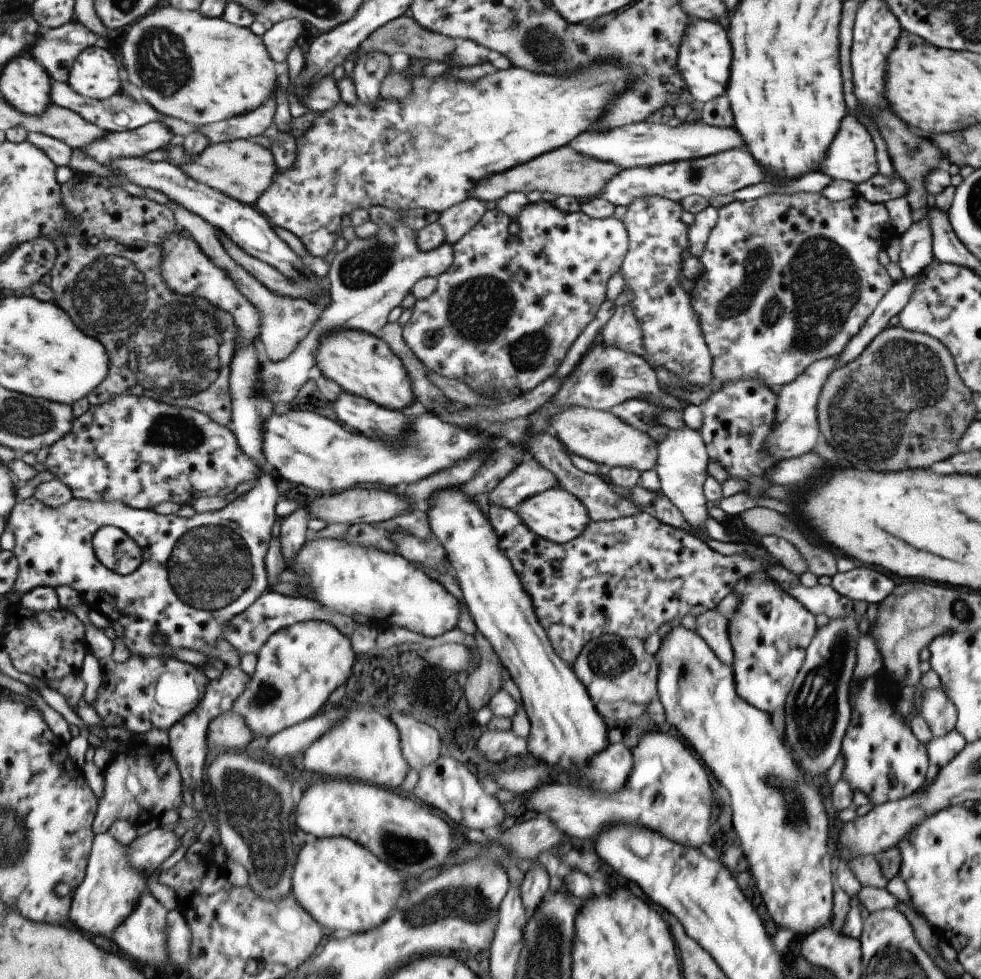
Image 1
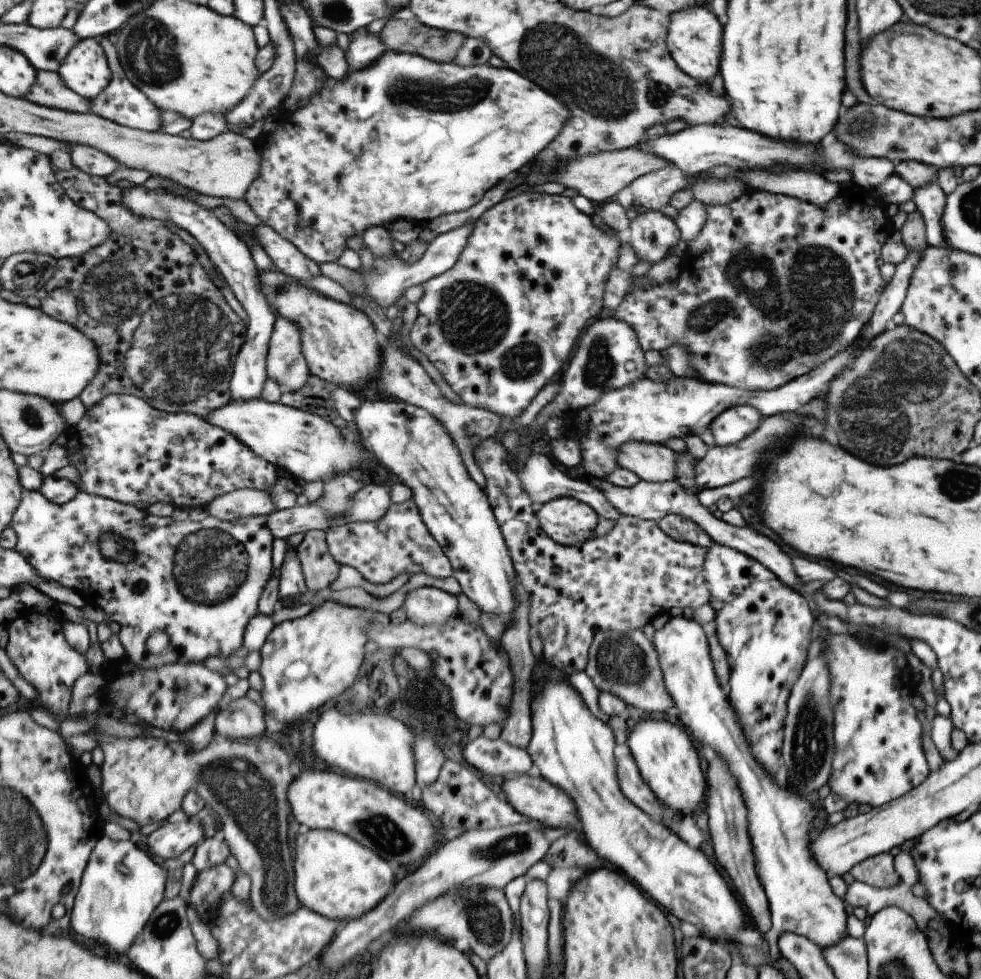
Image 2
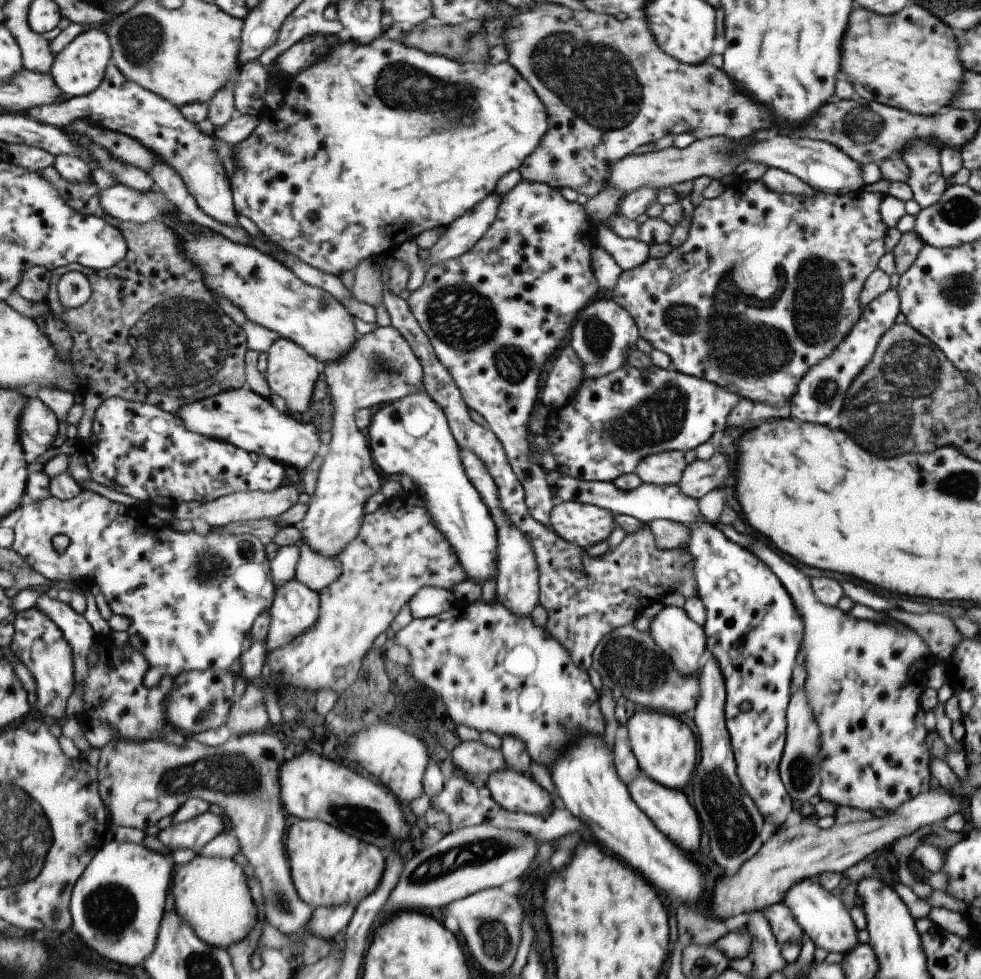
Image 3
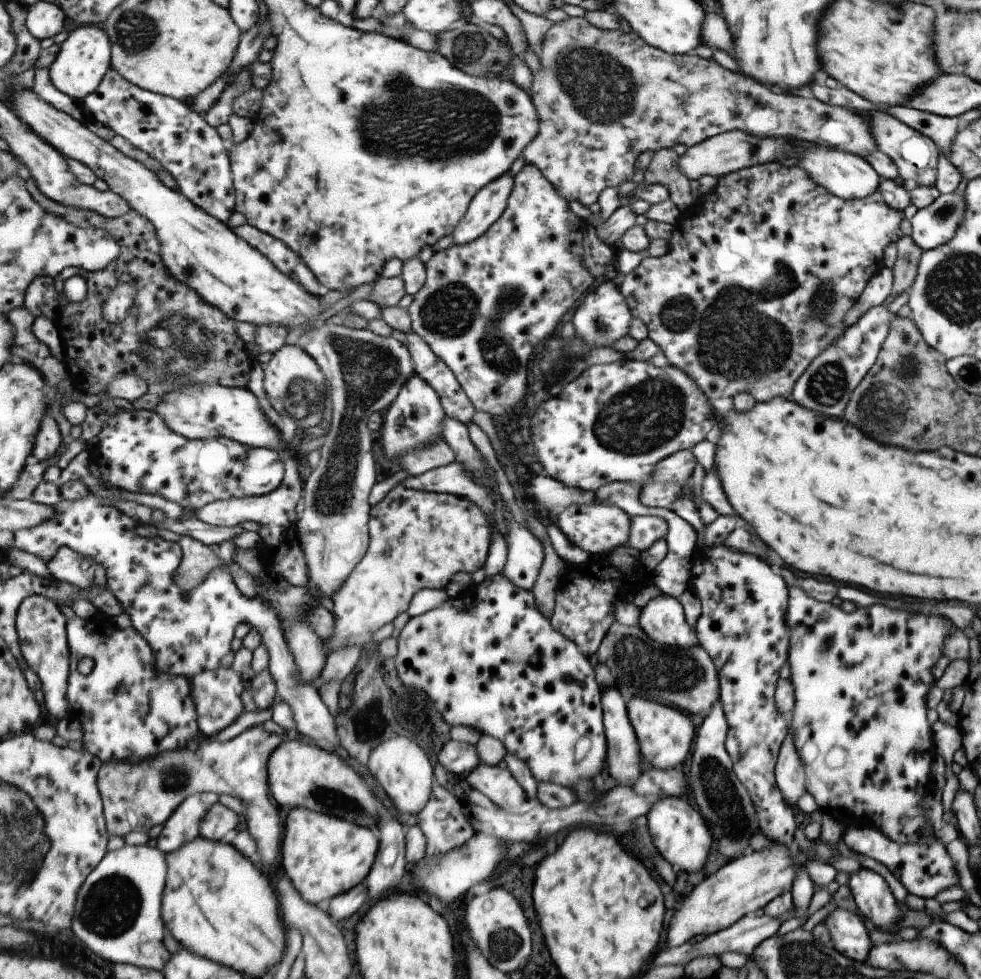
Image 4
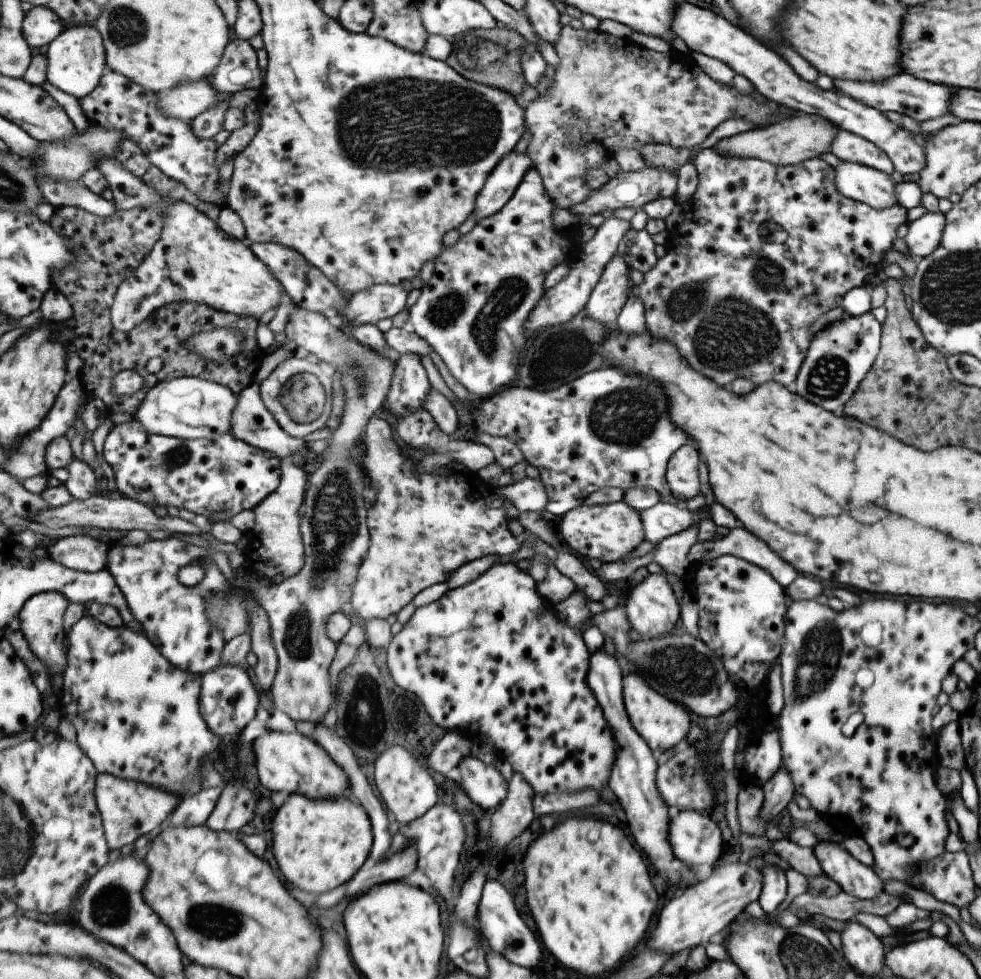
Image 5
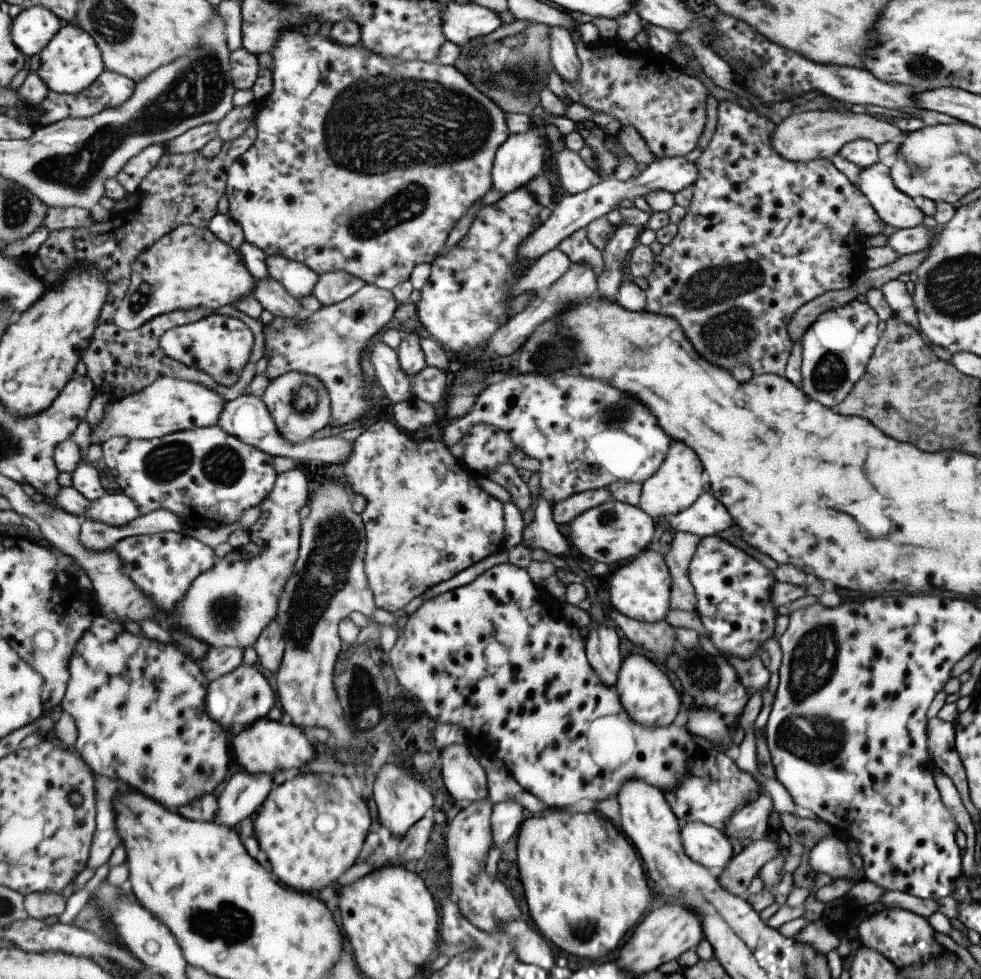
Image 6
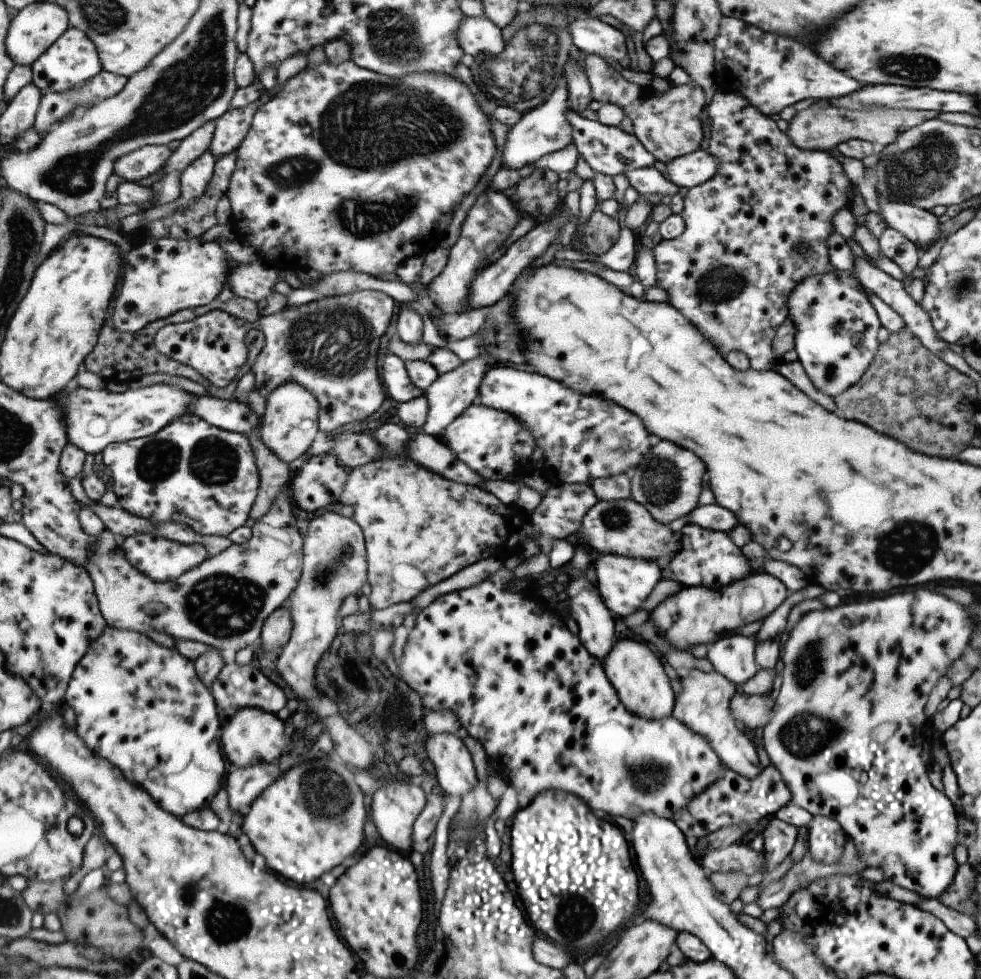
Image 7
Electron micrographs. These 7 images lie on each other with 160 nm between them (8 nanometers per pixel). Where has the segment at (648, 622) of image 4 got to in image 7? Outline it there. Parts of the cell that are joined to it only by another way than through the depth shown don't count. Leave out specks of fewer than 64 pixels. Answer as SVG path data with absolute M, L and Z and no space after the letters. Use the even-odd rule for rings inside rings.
M604 554L595 556L591 563L595 574L594 587L614 618L623 619L627 614L633 614L639 610L643 601L653 590L655 583L661 579L661 564L652 560Z

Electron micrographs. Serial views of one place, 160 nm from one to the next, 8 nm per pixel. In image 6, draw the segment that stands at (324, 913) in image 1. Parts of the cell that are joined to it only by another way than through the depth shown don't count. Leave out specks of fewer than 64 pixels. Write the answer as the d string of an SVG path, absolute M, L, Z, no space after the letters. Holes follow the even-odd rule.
M308 772L295 774L283 784L275 785L254 824L254 834L259 838L261 848L267 852L273 872L287 886L301 892L313 892L323 890L329 884L335 885L343 872L357 862L363 846L367 844L365 840L370 835L373 818L354 780L331 772Z

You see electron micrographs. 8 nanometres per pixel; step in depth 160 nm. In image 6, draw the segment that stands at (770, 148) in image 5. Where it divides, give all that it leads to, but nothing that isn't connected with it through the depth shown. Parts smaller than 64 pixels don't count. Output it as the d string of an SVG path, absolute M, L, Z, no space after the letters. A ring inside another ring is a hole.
M810 110L791 114L774 126L769 138L771 148L789 162L810 162L815 159L831 159L849 142L868 139L876 146L889 142L899 142L903 133L893 123L877 120L869 114L853 114L839 110Z

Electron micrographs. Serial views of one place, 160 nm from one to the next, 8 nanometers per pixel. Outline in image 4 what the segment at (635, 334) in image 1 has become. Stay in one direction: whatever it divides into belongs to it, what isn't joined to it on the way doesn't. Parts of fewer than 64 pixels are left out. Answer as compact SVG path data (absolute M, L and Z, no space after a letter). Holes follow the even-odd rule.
M772 161L752 165L719 176L717 184L709 193L701 195L695 204L679 214L678 221L672 226L668 241L669 251L659 258L645 255L637 268L616 279L617 290L625 298L625 306L629 314L637 316L645 324L647 338L661 350L667 363L671 364L671 367L679 368L687 376L691 376L691 380L699 386L699 390L705 392L707 399L732 397L733 394L747 392L757 402L767 402L767 400L773 400L775 396L790 400L793 384L807 369L809 362L843 334L845 312L852 308L857 296L865 288L867 280L884 267L883 248L901 236L899 223L903 218L903 212L891 210L883 202L877 190L861 199L842 200L825 192L821 186L817 186L811 180L811 176L794 163Z

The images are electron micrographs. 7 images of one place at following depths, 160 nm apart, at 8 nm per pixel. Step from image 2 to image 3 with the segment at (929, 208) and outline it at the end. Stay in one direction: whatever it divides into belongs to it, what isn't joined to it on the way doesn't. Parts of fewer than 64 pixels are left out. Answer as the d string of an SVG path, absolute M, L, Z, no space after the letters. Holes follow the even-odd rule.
M913 140L899 155L909 168L906 184L911 190L912 200L921 209L937 203L947 188L941 176L938 150L937 146L929 142Z

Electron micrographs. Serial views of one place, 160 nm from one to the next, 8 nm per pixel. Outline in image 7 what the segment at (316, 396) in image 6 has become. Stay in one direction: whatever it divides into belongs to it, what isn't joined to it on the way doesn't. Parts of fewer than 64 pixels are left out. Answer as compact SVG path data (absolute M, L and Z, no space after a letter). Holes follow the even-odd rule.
M285 383L267 398L267 408L260 428L263 442L286 463L301 458L313 442L320 442L319 403L302 384Z

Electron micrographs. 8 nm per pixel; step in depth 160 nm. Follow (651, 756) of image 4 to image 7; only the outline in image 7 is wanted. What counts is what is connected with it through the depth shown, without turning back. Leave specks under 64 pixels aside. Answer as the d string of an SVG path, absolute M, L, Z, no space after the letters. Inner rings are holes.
M633 635L617 639L610 652L602 658L601 663L610 683L617 690L618 699L632 713L647 719L672 714L674 695L669 679L659 659L653 655L645 642Z

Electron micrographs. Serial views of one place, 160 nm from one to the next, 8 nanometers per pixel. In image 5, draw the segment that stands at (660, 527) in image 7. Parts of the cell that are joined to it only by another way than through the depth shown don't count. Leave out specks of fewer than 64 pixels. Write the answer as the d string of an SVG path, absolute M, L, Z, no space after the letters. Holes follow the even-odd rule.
M615 502L572 509L559 520L558 530L564 545L575 554L598 560L616 562L627 556L644 540L643 526L638 513L625 502Z

